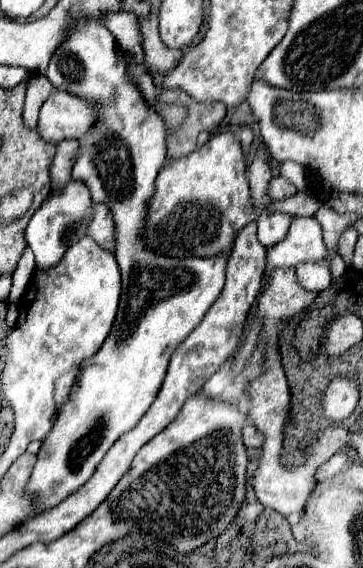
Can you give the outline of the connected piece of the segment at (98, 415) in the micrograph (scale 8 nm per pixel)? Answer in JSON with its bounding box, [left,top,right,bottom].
[27,20,227,512]

